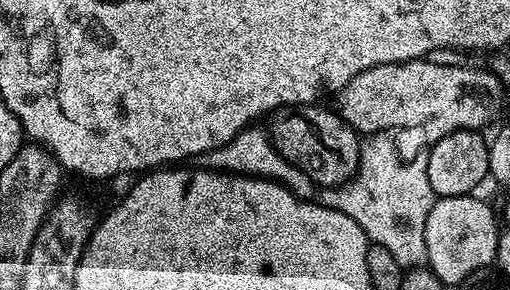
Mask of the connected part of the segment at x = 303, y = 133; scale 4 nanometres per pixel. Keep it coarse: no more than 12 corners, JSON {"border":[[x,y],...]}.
{"border":[[334,110],[276,114],[276,152],[320,188],[356,178],[361,139]]}

